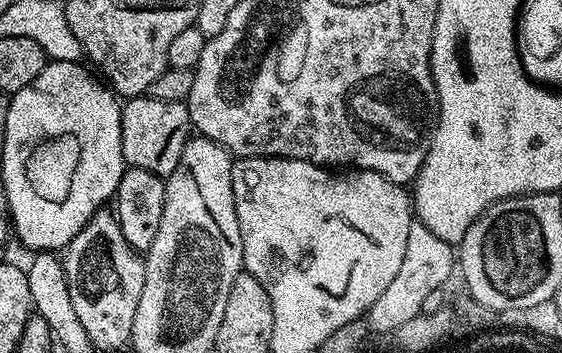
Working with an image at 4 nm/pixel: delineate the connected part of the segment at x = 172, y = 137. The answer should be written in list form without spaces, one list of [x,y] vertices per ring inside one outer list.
[[[148,94],[132,96],[122,105],[121,114],[121,154],[124,165],[140,167],[150,174],[166,178],[177,170],[177,162],[181,162],[181,150],[185,150],[187,141],[192,139],[193,125],[189,118],[189,110],[184,101],[158,101]]]

